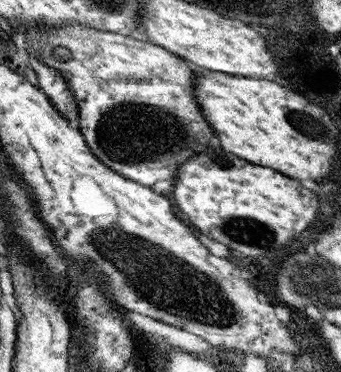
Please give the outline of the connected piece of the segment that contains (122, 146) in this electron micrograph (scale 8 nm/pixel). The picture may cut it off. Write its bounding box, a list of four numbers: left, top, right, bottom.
[25,24,219,185]

